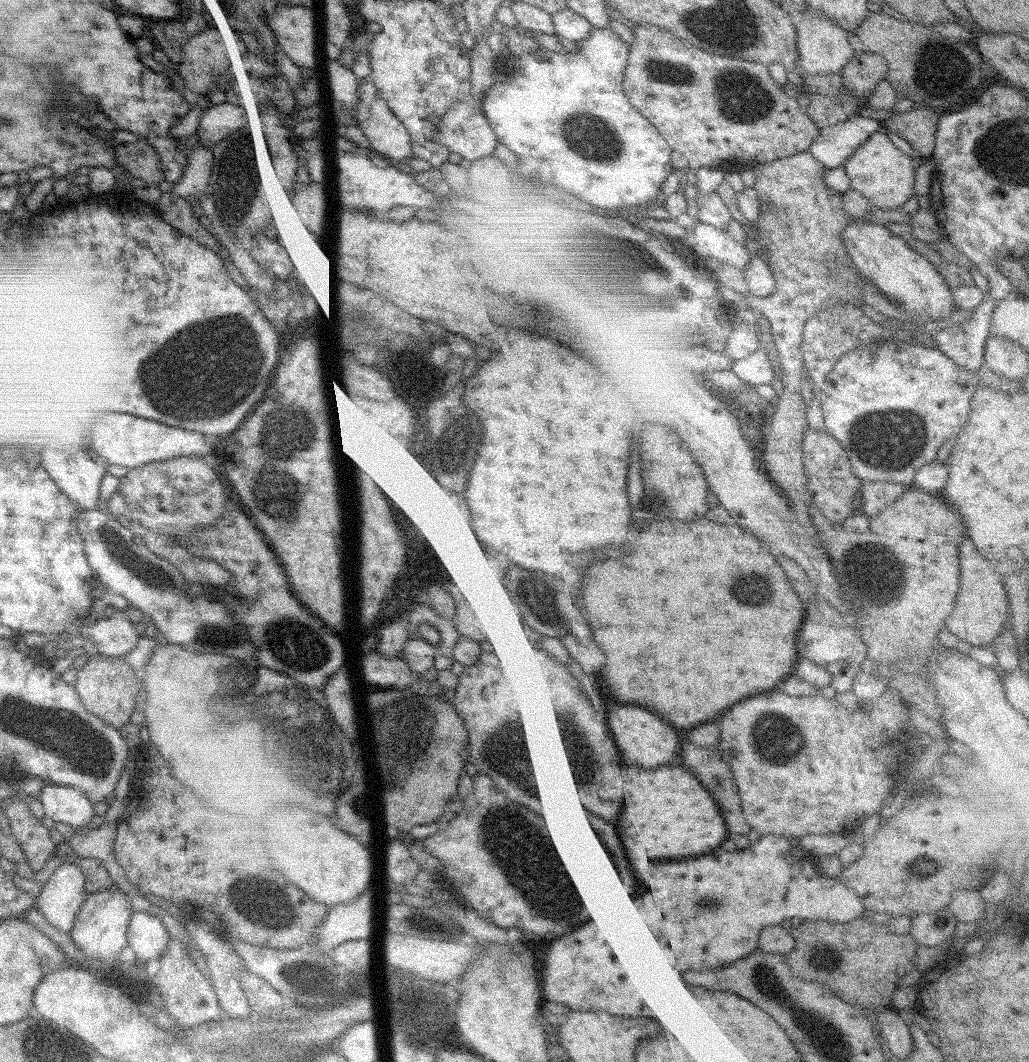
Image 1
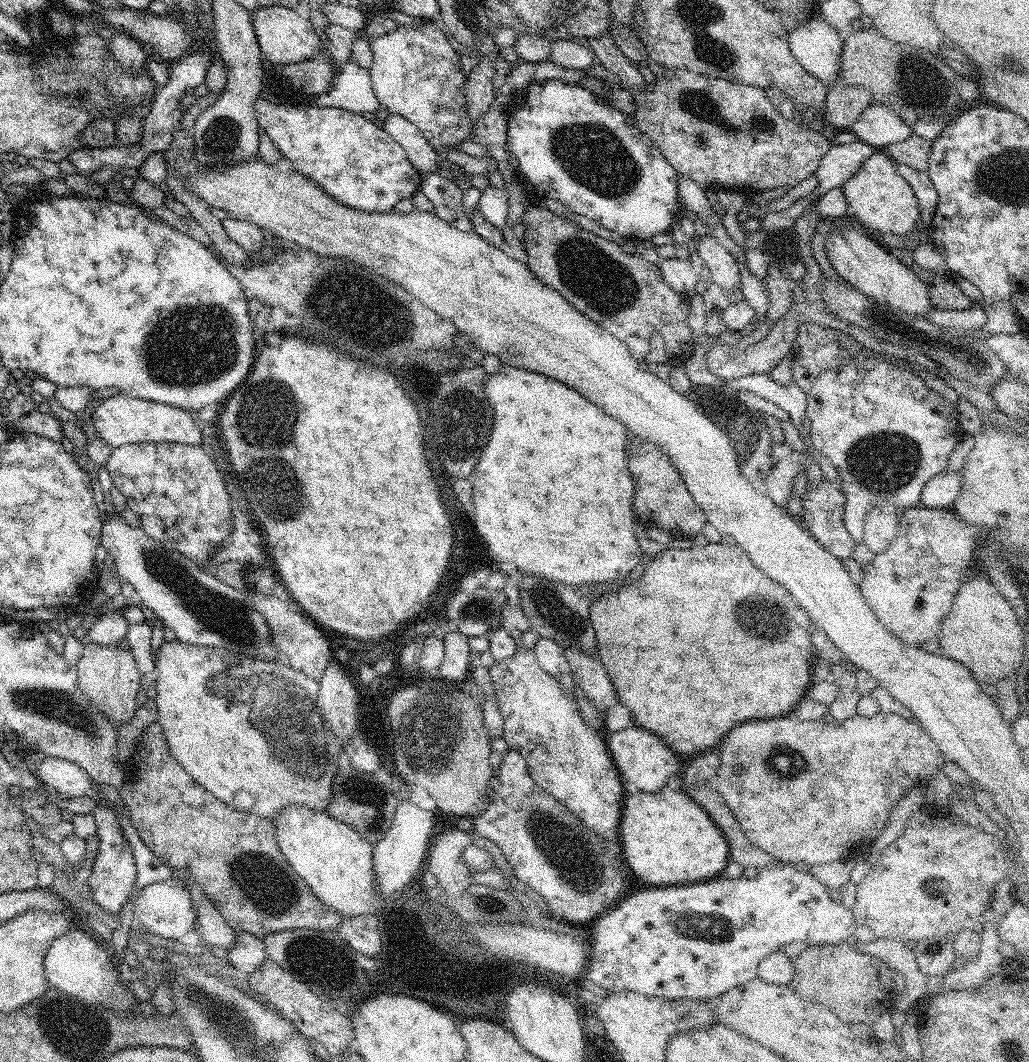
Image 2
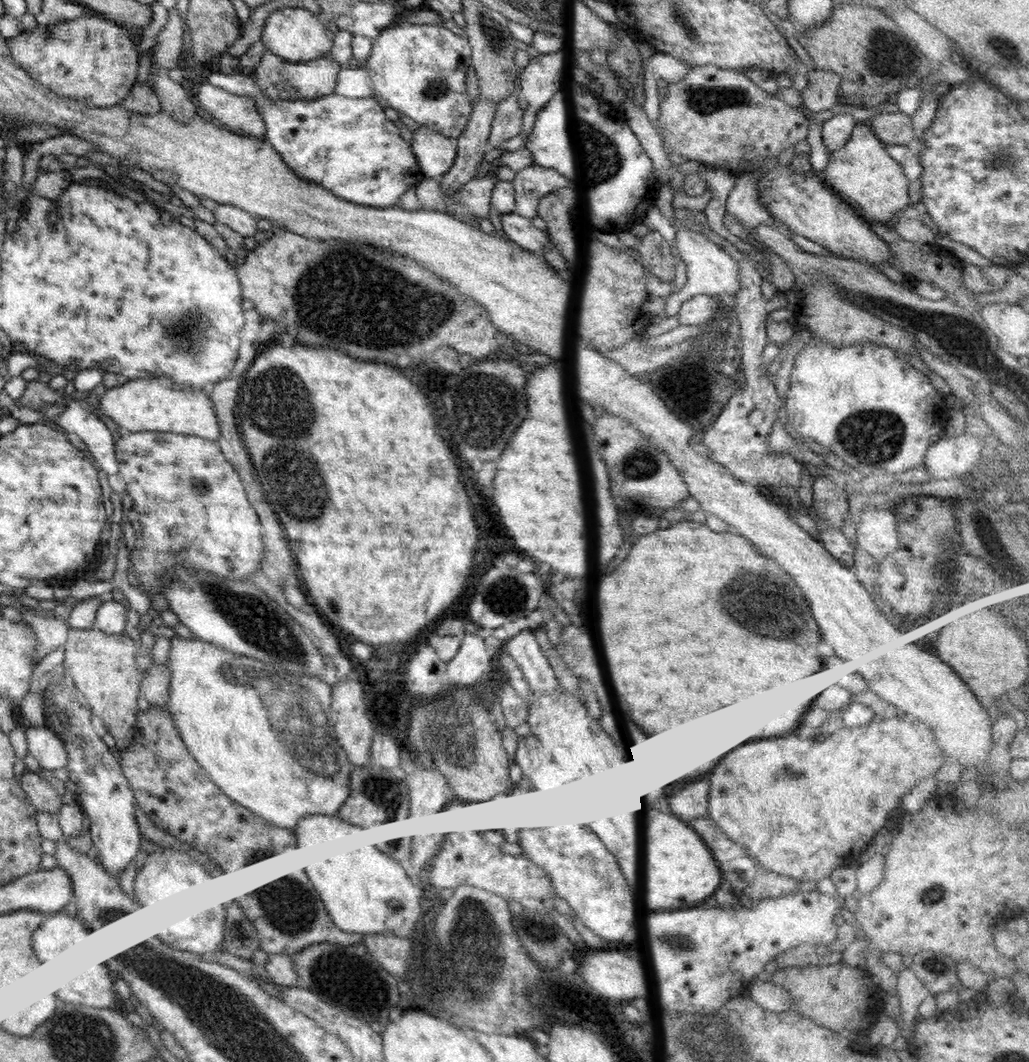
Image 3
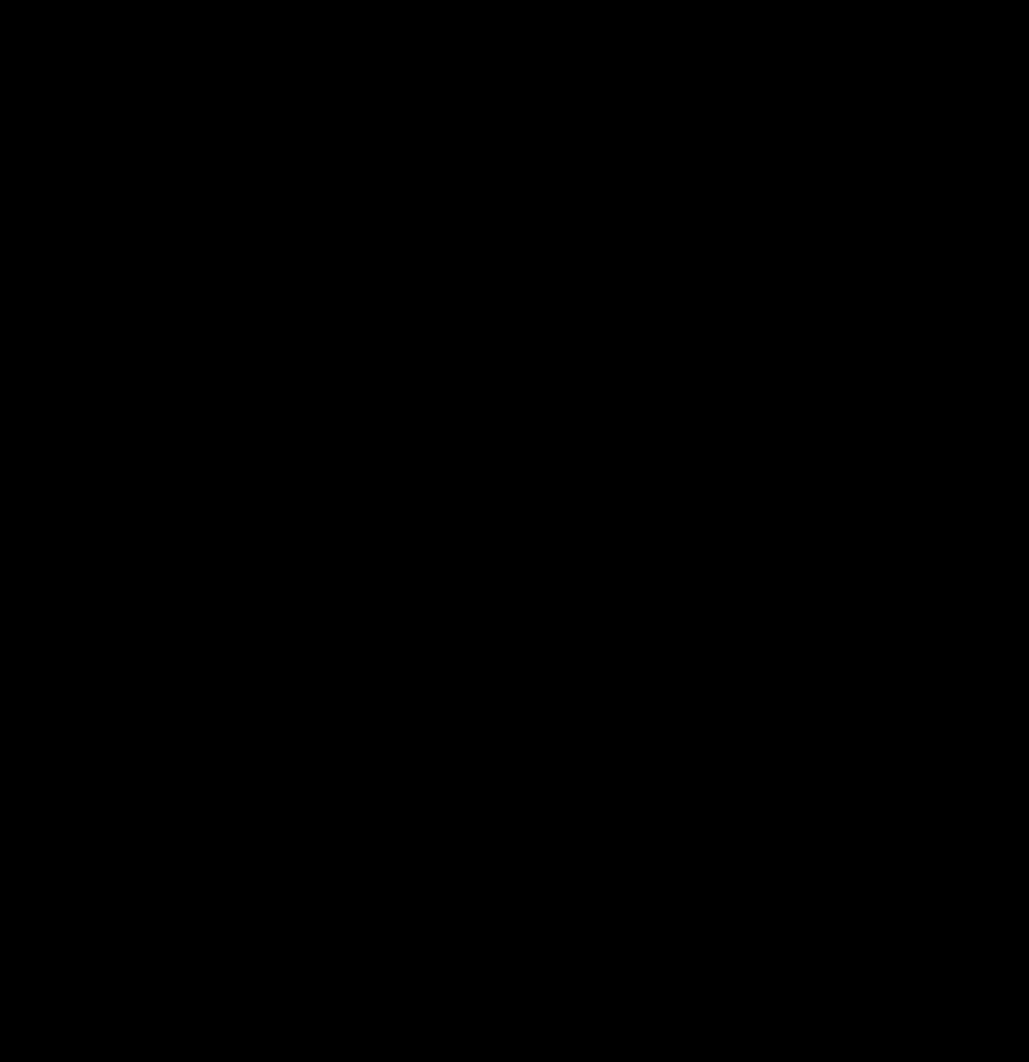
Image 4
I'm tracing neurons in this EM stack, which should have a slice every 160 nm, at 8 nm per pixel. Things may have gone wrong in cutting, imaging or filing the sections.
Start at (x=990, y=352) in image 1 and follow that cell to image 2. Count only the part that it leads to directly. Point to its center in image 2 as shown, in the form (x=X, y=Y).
(x=1013, y=398)

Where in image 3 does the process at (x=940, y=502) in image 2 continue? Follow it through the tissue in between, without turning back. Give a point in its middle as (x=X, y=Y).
(x=952, y=457)

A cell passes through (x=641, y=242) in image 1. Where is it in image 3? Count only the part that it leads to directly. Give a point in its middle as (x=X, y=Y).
(x=602, y=295)

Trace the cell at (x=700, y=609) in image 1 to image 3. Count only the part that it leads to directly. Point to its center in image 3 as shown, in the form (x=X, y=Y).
(x=699, y=621)

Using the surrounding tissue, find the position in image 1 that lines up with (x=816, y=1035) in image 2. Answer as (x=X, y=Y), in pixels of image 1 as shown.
(x=820, y=1012)

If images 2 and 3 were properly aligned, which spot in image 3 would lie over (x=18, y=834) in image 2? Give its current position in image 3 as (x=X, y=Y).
(x=15, y=816)

